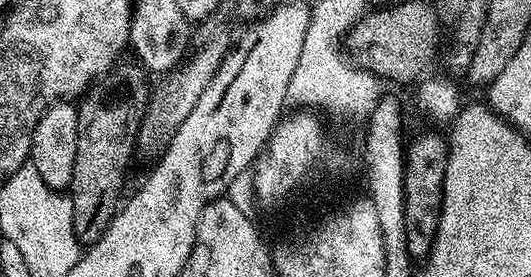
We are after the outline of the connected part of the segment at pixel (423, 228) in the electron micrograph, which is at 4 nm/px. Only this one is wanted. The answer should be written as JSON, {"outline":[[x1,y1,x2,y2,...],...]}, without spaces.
{"outline":[[421,132,408,141,405,149,405,201,403,202,403,234,407,238,407,250,414,258,428,256,439,230,439,214,443,210,443,182,447,174,449,141,437,132]]}

